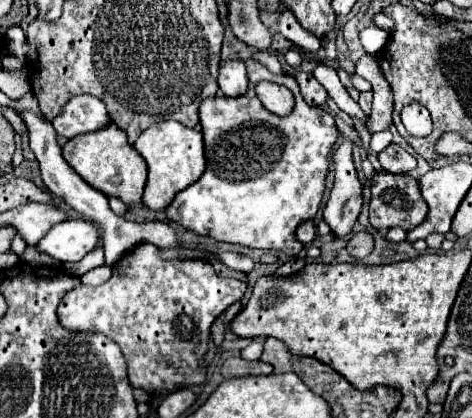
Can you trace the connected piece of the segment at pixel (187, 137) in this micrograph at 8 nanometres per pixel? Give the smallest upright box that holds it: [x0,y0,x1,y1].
[135,121,205,211]

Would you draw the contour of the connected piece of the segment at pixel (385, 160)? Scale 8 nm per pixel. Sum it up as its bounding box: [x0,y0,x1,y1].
[379,143,417,173]

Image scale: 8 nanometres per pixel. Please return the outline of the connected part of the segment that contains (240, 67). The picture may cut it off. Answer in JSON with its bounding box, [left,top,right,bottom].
[219,61,247,97]

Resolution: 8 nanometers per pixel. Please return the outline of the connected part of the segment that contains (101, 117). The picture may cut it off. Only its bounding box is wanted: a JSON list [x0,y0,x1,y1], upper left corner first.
[51,95,111,139]

